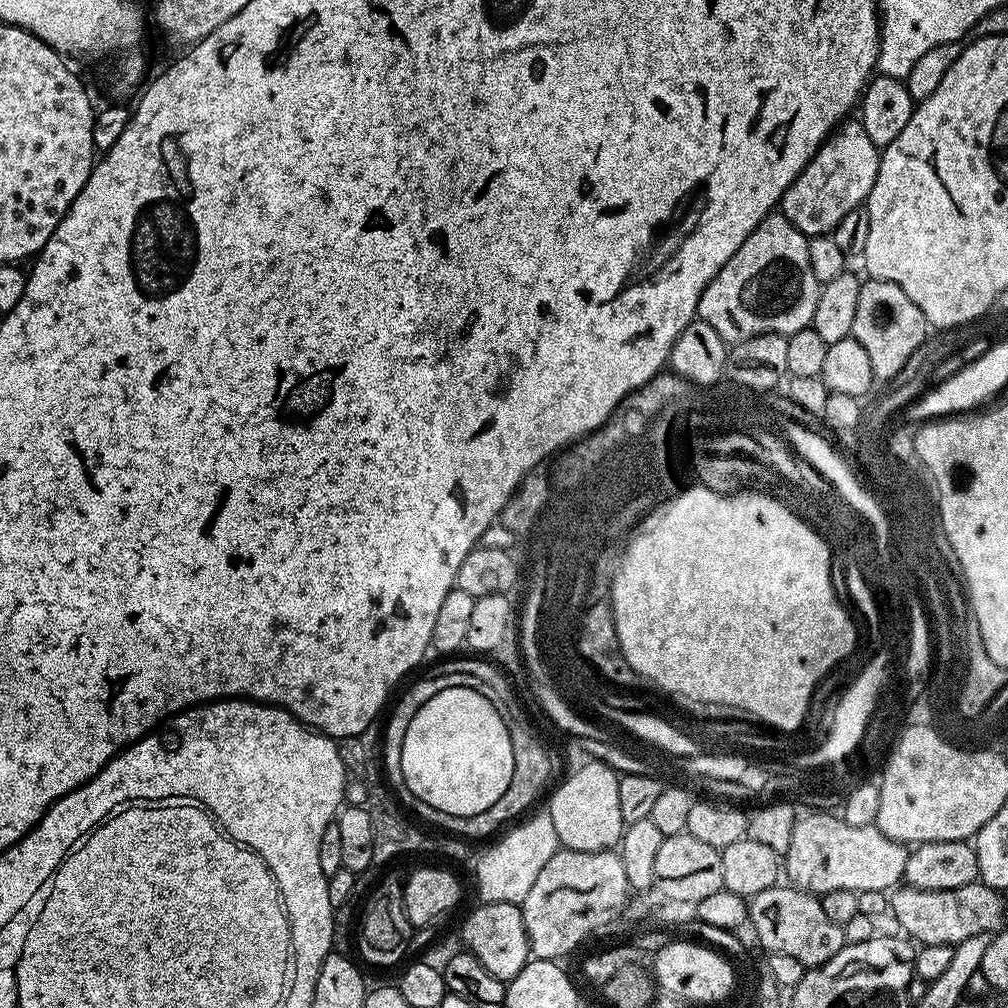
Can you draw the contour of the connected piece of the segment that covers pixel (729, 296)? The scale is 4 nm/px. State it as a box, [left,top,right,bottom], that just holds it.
[697,214,822,346]

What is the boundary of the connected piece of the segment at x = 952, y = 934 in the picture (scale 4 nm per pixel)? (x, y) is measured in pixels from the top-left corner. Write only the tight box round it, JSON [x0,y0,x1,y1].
[890,883,1004,946]

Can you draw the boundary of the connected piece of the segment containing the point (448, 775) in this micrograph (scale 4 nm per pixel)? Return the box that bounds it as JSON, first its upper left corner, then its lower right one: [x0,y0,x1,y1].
[404,692,512,812]

